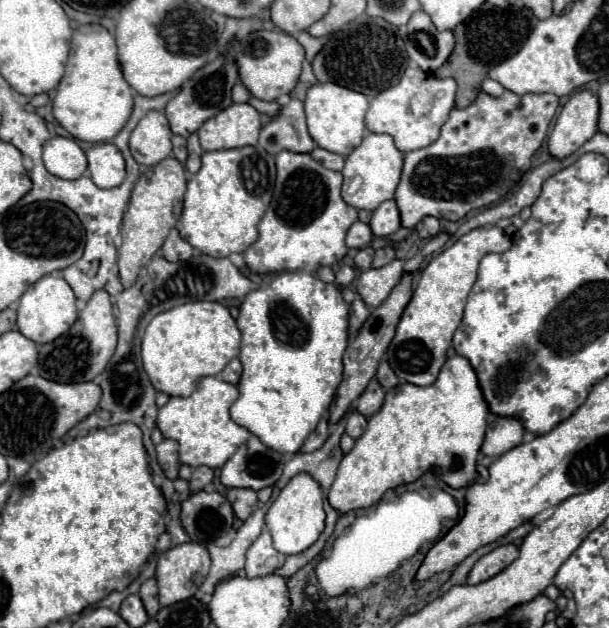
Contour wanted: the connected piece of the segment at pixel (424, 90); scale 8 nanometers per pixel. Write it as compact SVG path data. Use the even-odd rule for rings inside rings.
M409 63L405 75L395 87L385 89L383 93L371 99L365 117L365 127L371 133L391 135L395 147L401 153L427 147L439 137L441 125L445 123L449 111L455 105L455 89L457 85L453 79L435 79L431 73L423 73L415 63Z

